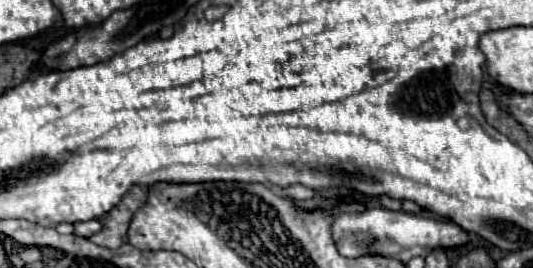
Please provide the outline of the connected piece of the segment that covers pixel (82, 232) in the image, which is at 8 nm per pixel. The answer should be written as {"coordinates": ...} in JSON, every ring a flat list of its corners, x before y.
{"coordinates":[[85,221,85,223,77,223,73,227,75,227,75,235,79,235,79,237,91,237,103,229,101,221]]}

